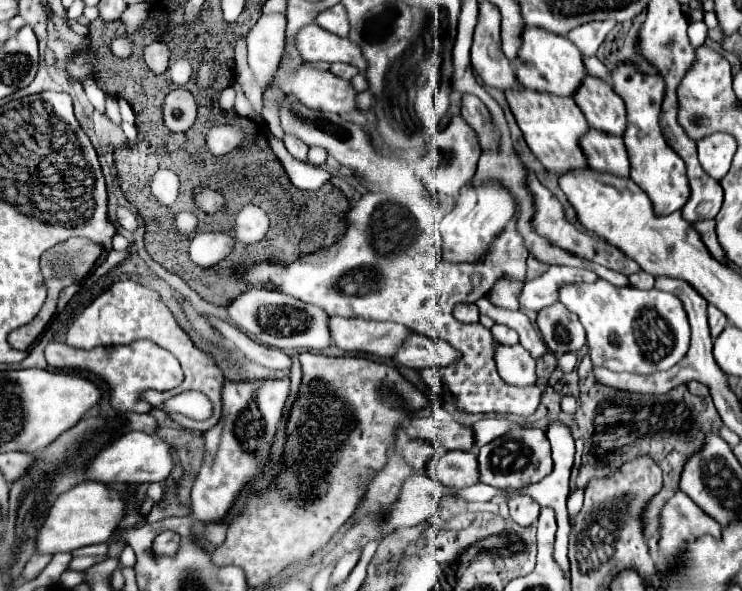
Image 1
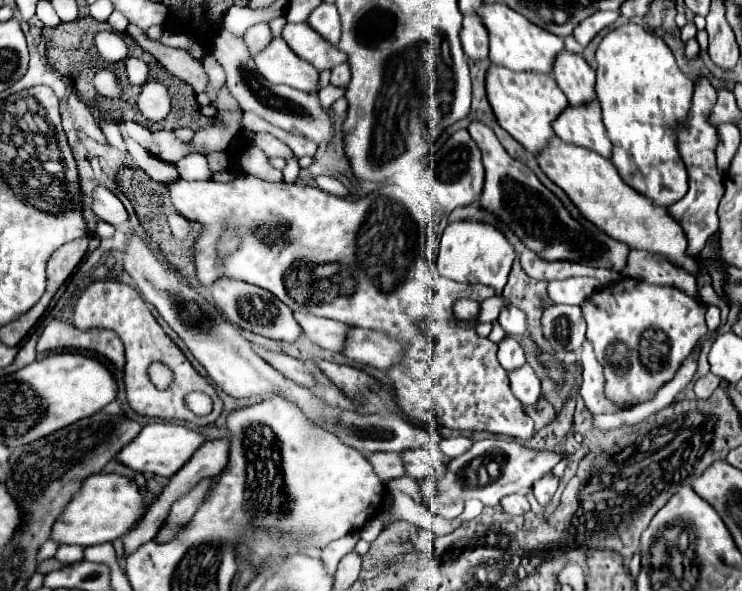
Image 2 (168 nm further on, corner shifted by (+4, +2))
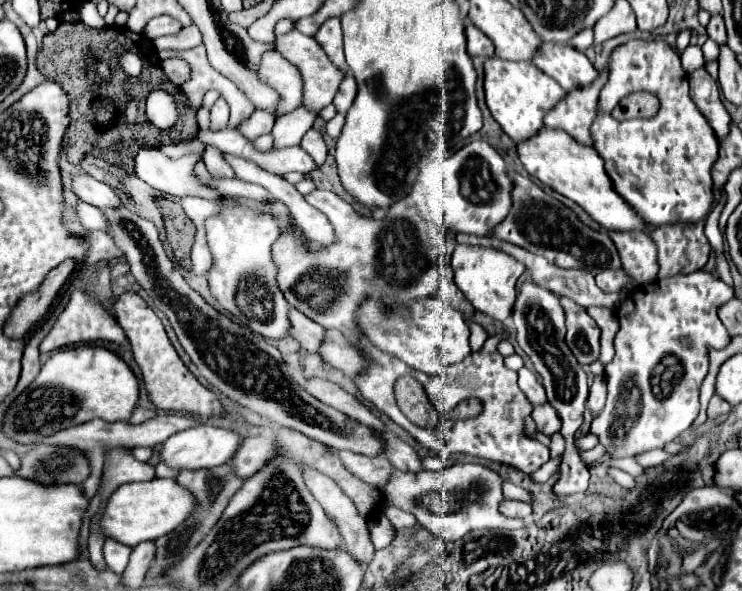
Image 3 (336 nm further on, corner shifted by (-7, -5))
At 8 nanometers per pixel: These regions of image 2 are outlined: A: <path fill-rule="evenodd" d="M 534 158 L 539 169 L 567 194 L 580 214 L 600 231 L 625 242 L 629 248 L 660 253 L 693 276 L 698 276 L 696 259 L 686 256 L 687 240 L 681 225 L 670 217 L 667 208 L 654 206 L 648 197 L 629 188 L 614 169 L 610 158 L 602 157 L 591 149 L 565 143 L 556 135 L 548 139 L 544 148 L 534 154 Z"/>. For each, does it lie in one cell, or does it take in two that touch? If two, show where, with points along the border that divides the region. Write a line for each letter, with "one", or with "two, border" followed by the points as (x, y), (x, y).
A: one

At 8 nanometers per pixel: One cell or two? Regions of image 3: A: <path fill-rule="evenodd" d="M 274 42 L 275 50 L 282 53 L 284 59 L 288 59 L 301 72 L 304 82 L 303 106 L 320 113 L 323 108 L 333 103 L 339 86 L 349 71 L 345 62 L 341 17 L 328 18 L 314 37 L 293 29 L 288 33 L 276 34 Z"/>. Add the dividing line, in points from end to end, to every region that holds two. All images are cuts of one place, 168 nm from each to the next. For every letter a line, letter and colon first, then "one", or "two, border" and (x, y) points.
A: two, border (312, 37), (327, 57), (345, 73)

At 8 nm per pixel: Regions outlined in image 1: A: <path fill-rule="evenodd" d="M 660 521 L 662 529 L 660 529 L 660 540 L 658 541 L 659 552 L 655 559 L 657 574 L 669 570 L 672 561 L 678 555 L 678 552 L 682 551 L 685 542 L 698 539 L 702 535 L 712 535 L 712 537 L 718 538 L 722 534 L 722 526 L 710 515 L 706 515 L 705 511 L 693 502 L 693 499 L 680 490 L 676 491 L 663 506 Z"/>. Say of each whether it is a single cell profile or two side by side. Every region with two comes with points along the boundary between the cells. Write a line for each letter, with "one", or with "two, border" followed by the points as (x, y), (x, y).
A: one

